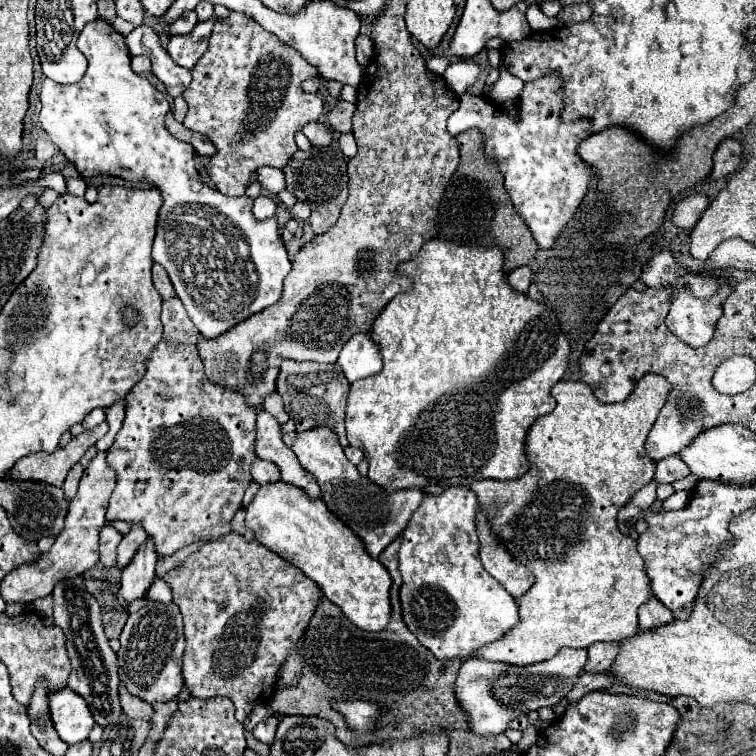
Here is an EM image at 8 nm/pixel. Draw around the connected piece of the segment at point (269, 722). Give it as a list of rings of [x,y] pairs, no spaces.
[[[268,716],[266,720],[262,720],[262,722],[254,728],[252,734],[254,734],[254,738],[258,738],[258,740],[264,742],[264,744],[272,744],[276,726],[278,726],[278,716]]]

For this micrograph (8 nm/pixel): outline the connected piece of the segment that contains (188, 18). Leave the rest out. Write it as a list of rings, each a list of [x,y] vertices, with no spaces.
[[[184,12],[178,20],[174,20],[174,24],[170,24],[170,34],[188,34],[196,26],[196,22],[196,12]]]

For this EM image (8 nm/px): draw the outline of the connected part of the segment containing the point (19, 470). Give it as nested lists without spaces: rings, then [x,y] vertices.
[[[108,422],[98,424],[92,430],[84,430],[80,436],[74,436],[66,446],[58,446],[56,452],[34,452],[24,456],[14,464],[14,478],[18,480],[40,480],[52,486],[62,486],[68,470],[84,456],[84,452],[94,446],[108,432]]]

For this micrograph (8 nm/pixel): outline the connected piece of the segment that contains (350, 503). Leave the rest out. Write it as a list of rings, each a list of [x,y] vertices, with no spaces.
[[[310,428],[298,432],[292,450],[298,456],[302,468],[316,478],[318,486],[322,488],[322,500],[330,512],[334,512],[348,528],[362,536],[368,554],[374,558],[378,558],[378,554],[406,528],[412,512],[422,502],[422,490],[400,490],[386,494],[380,486],[360,476],[356,466],[346,458],[336,432],[330,428]]]

